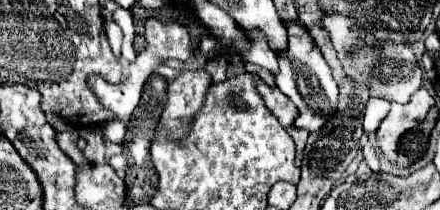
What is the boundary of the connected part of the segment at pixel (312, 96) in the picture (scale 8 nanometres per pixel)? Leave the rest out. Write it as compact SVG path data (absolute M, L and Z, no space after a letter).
M284 20L284 26L288 28L288 48L284 48L284 56L278 56L278 72L274 74L276 88L298 106L300 116L296 118L296 126L314 132L336 112L338 84L310 32L292 20Z

